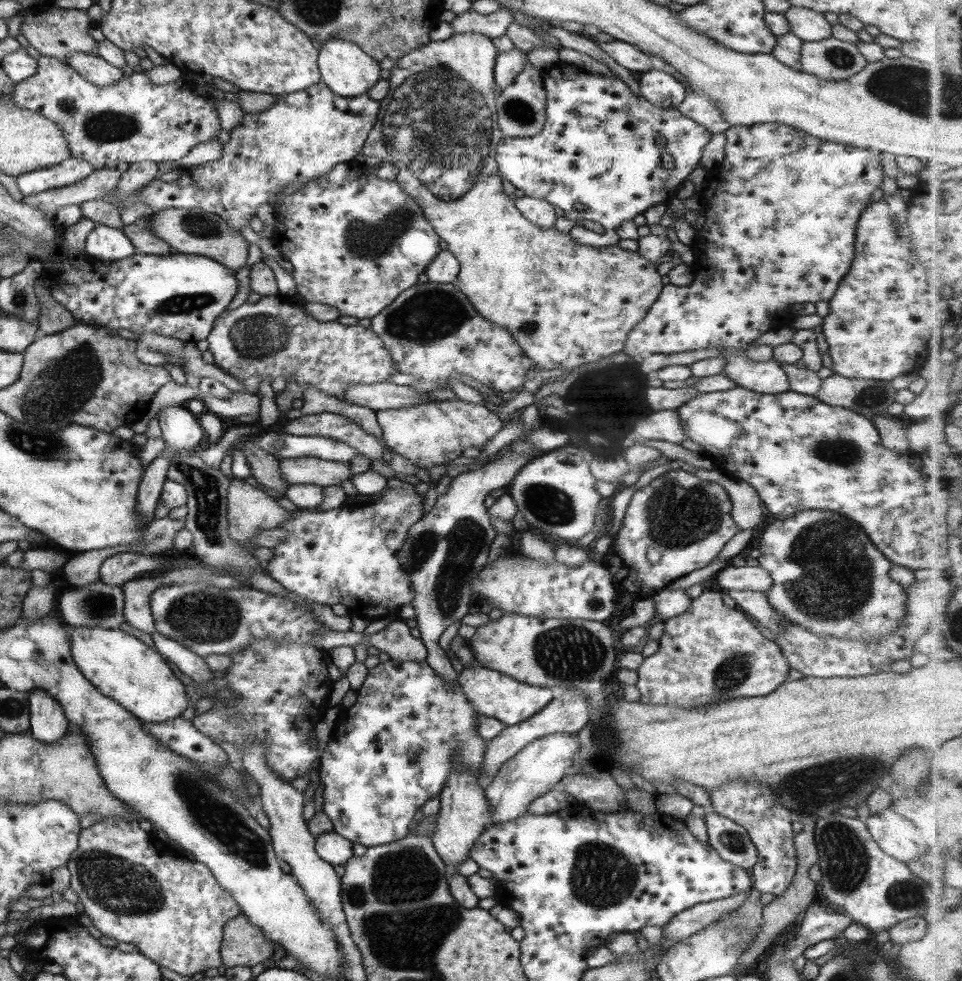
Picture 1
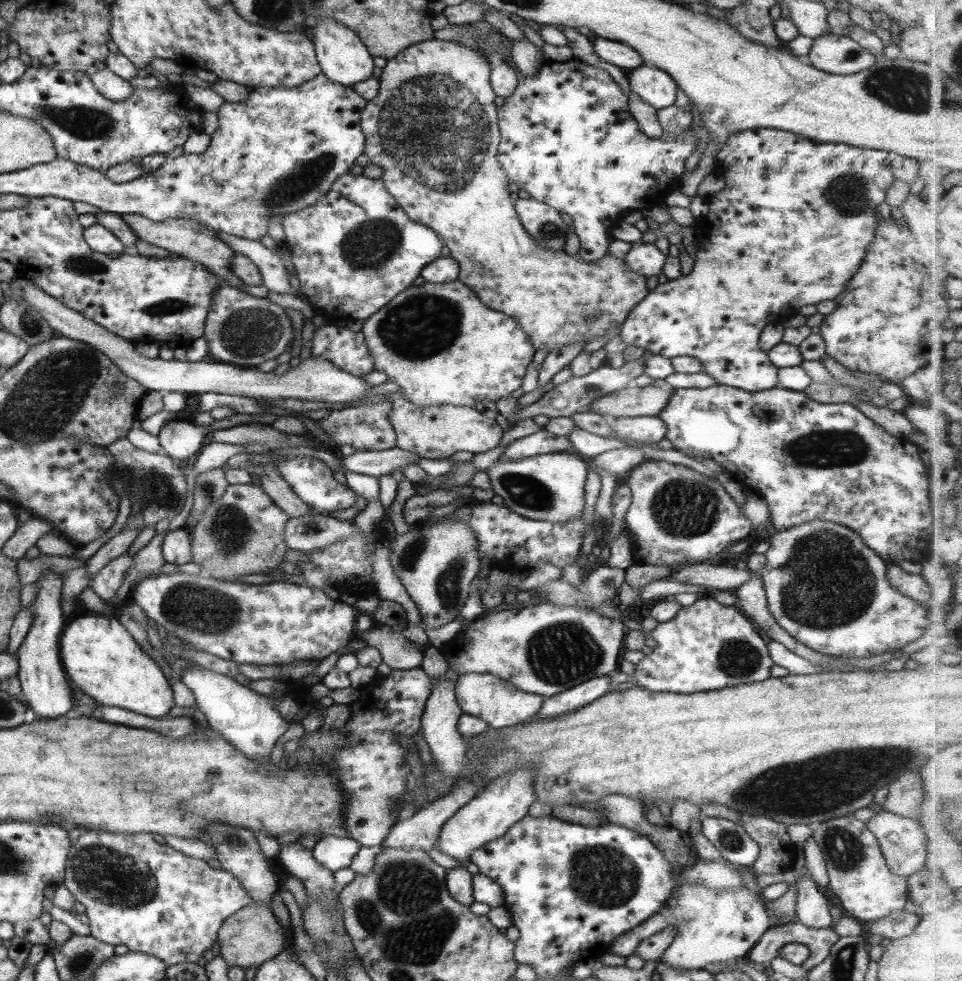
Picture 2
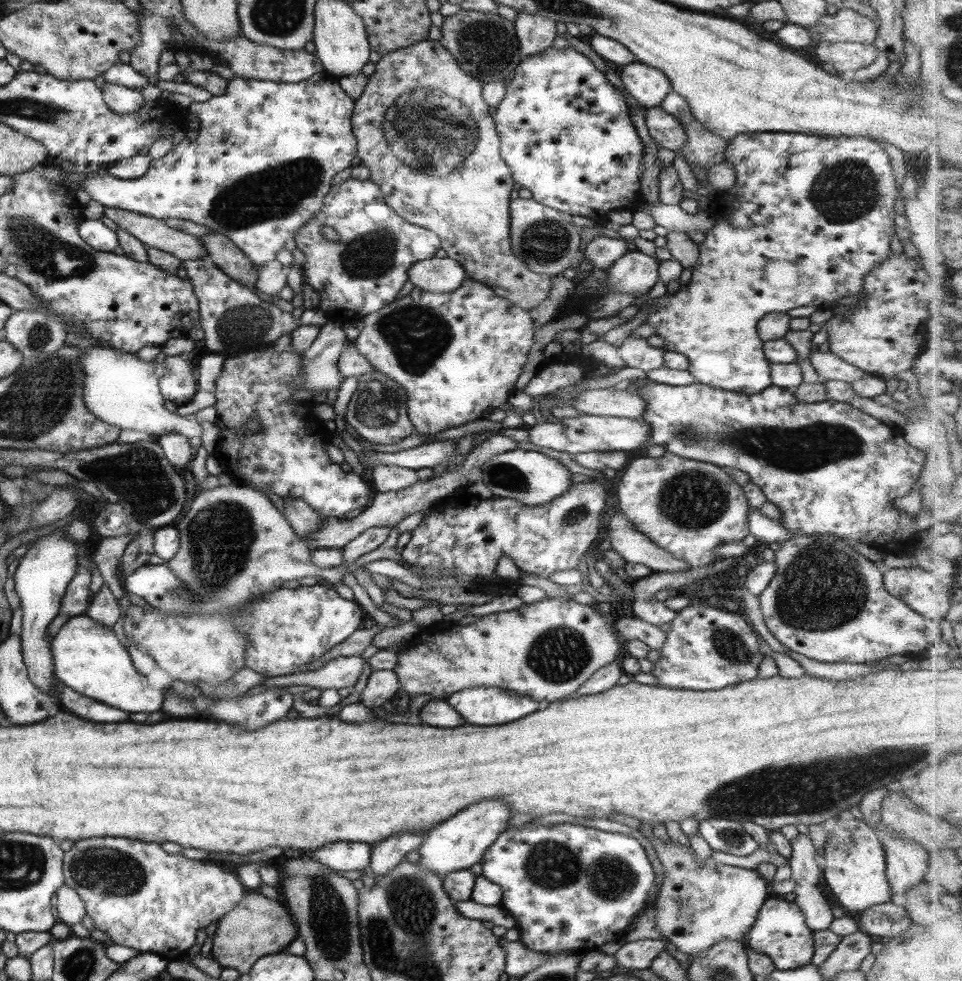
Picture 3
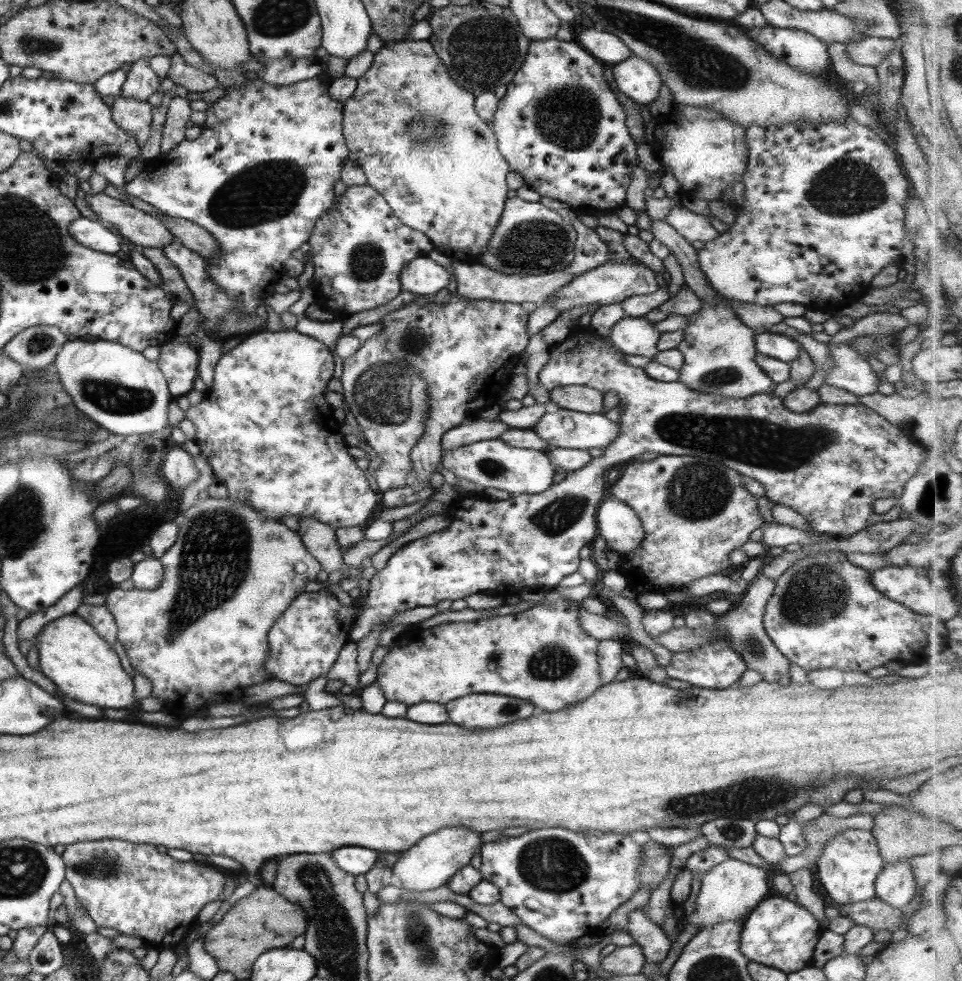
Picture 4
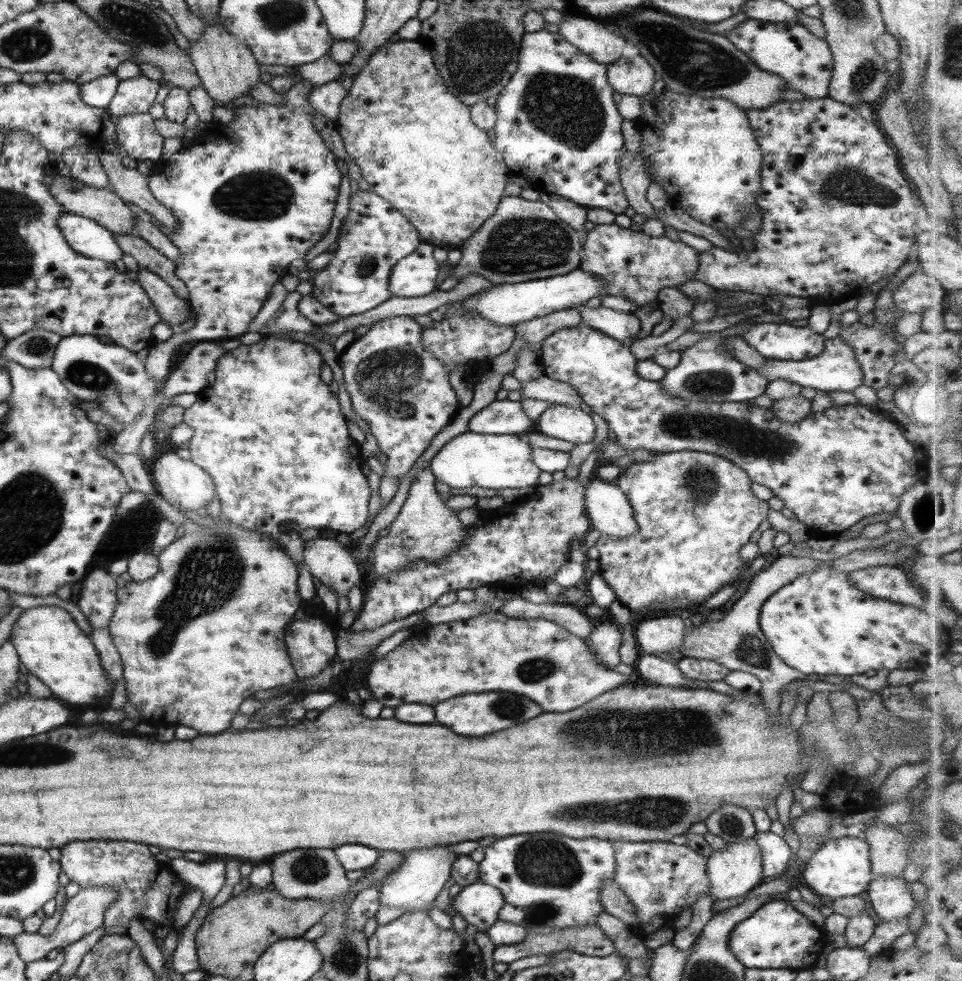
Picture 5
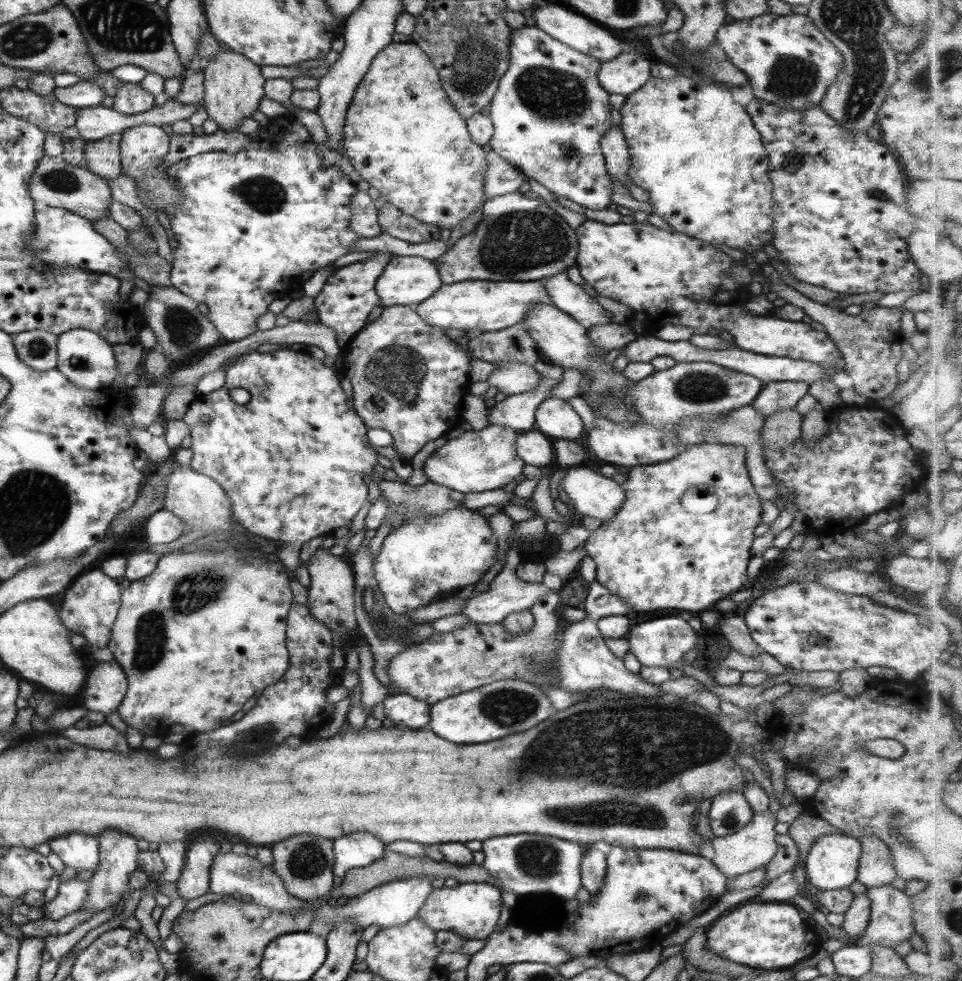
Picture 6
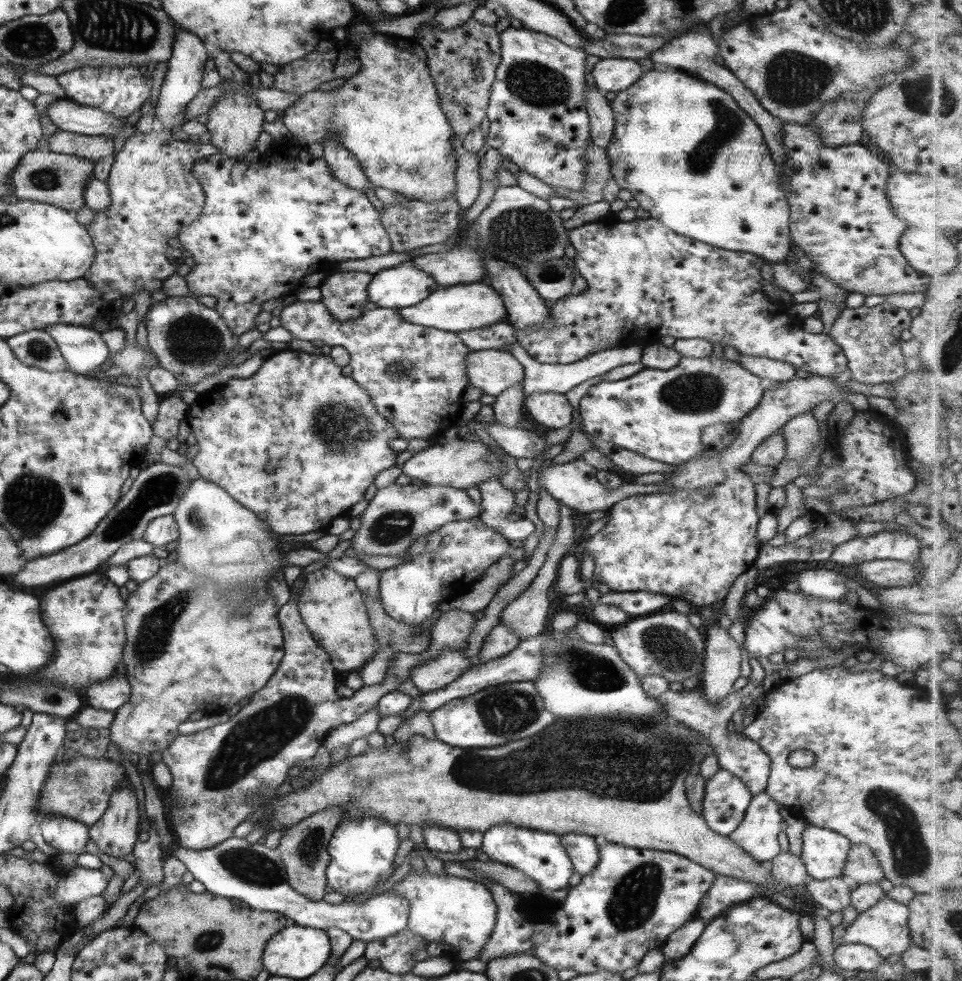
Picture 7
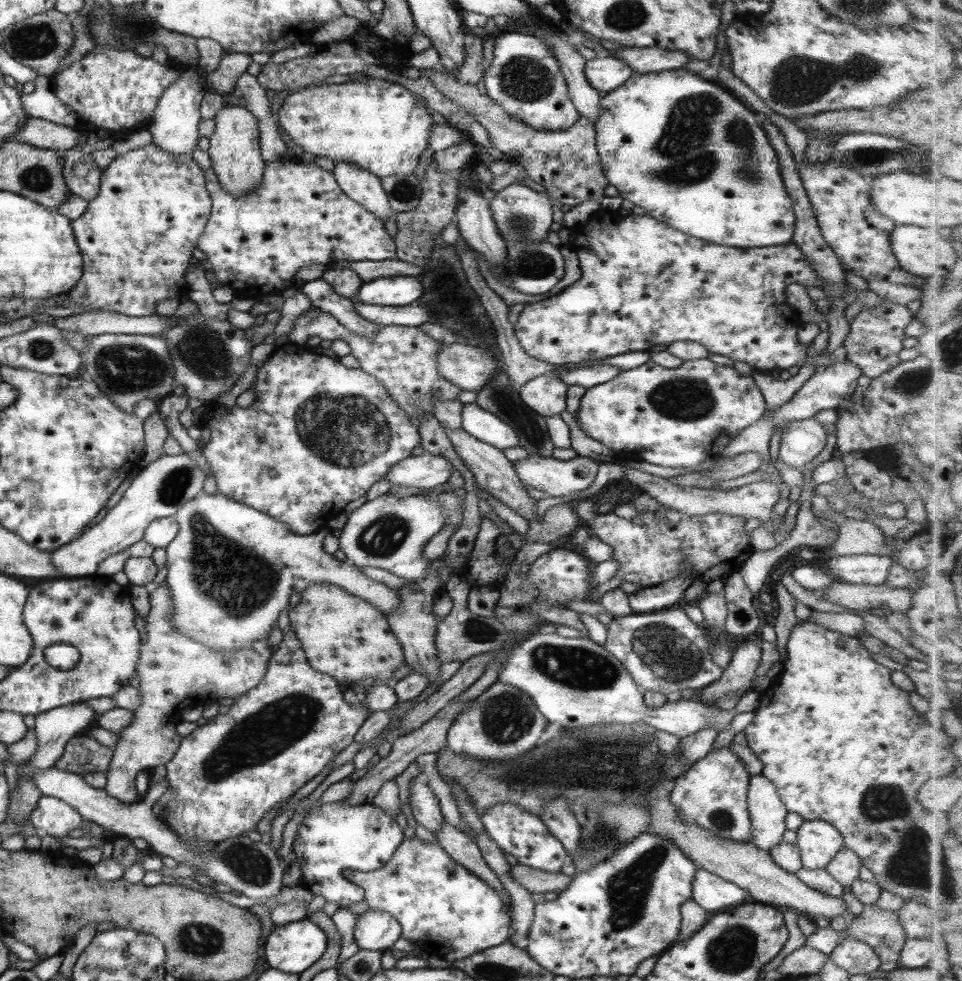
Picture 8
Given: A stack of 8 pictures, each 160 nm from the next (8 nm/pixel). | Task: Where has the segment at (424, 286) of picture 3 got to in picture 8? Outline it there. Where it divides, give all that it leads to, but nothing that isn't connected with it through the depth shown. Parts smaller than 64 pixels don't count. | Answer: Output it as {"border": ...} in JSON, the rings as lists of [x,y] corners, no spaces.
{"border":[[[417,276],[375,278],[359,285],[357,298],[363,304],[408,306],[421,296],[422,284]]]}

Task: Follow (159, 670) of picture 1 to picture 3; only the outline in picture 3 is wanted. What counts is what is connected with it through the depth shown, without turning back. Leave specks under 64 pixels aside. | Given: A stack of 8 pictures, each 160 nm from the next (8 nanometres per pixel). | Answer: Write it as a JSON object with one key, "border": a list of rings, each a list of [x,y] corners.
{"border":[[[87,615],[69,617],[50,638],[50,657],[55,680],[71,690],[105,706],[126,713],[160,710],[165,693],[149,687],[143,675],[131,665],[125,647],[108,626],[101,626]]]}

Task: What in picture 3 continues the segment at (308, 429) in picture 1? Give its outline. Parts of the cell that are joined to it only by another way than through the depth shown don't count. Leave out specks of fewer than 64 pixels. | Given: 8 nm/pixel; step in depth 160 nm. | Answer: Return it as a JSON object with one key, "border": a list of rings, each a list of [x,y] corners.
{"border":[[[365,372],[357,378],[357,388],[350,397],[345,413],[345,424],[349,424],[358,436],[369,443],[379,445],[392,445],[407,438],[413,432],[414,426],[408,417],[407,395],[397,388],[393,380],[389,380],[385,374],[377,372]]]}

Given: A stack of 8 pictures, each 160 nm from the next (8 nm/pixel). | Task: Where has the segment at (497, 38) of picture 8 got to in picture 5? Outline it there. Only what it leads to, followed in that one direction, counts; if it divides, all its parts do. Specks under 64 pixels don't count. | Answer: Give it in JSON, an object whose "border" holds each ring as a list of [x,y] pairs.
{"border":[[[544,29],[523,33],[520,38],[520,45],[518,46],[517,66],[513,71],[511,78],[505,83],[505,86],[501,89],[501,92],[496,98],[493,109],[495,110],[496,121],[494,128],[490,131],[492,136],[491,143],[494,149],[501,155],[506,167],[511,174],[515,174],[517,177],[521,177],[528,186],[537,190],[539,193],[551,193],[565,200],[574,202],[582,207],[589,208],[602,208],[608,210],[613,214],[621,214],[623,210],[628,206],[619,177],[617,176],[617,161],[625,151],[623,147],[623,137],[621,136],[621,118],[617,113],[615,102],[613,102],[612,94],[614,90],[607,84],[605,73],[606,64],[595,62],[593,59],[585,56],[582,52],[579,52],[571,43],[567,42],[558,32],[553,33],[545,31]]]}

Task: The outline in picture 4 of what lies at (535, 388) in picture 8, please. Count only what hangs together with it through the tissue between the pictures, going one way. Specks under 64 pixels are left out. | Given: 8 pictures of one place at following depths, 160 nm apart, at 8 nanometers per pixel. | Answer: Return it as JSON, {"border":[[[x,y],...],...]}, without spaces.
{"border":[[[552,409],[537,421],[532,428],[541,441],[547,442],[550,448],[571,448],[585,451],[587,449],[604,449],[615,440],[618,433],[618,423],[612,423],[601,413],[583,414],[581,411]]]}

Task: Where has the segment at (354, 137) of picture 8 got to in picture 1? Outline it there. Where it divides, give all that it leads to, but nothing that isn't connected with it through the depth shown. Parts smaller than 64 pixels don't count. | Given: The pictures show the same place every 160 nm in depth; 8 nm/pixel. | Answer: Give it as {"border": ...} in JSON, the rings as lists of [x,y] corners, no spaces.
{"border":[[[458,32],[444,40],[430,40],[427,44],[418,46],[406,55],[394,59],[395,66],[392,66],[385,73],[389,90],[378,101],[377,116],[374,118],[373,126],[369,129],[360,154],[380,158],[381,162],[387,162],[397,169],[394,181],[413,202],[417,203],[417,206],[421,207],[423,218],[431,225],[435,234],[447,244],[447,250],[458,260],[458,273],[453,284],[467,297],[473,310],[477,311],[483,320],[505,329],[505,332],[517,342],[519,350],[529,358],[529,368],[535,370],[573,368],[579,363],[593,362],[597,358],[605,358],[617,350],[622,350],[629,329],[635,328],[641,322],[641,318],[647,314],[647,310],[653,305],[653,301],[657,298],[663,285],[661,284],[661,277],[657,274],[655,263],[641,258],[640,254],[621,250],[616,245],[595,248],[577,244],[568,234],[565,235],[555,228],[541,230],[523,218],[523,215],[514,207],[514,202],[509,200],[508,195],[501,187],[502,177],[498,173],[495,160],[495,147],[502,137],[498,124],[495,122],[496,85],[493,78],[493,65],[497,53],[498,50],[488,38],[483,38],[474,32],[466,32],[465,34]]]}

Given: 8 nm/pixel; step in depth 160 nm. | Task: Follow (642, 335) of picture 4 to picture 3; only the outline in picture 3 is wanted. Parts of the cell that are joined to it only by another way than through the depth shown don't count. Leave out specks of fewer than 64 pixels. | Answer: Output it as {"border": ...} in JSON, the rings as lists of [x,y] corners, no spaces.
{"border":[[[630,333],[617,348],[617,354],[625,366],[649,372],[661,368],[664,351],[648,346],[645,339],[635,338]]]}

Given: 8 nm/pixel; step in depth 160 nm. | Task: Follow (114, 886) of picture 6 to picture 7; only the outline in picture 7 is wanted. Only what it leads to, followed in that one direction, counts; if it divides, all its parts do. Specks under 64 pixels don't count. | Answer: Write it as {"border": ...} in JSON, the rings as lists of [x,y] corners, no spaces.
{"border":[[[117,786],[109,798],[109,806],[101,818],[88,827],[89,839],[96,844],[98,852],[120,858],[131,854],[137,842],[140,794],[127,786]]]}

